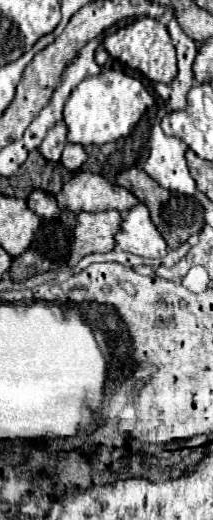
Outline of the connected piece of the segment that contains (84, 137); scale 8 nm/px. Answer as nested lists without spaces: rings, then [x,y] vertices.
[[[103,70],[97,76],[83,80],[67,98],[63,108],[63,120],[67,124],[67,140],[81,146],[103,146],[131,134],[147,106],[153,104],[145,86],[117,70]]]

